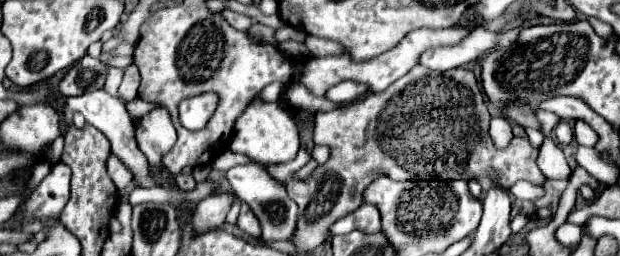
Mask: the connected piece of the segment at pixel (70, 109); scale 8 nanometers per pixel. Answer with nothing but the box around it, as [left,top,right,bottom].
[63,90,155,188]

